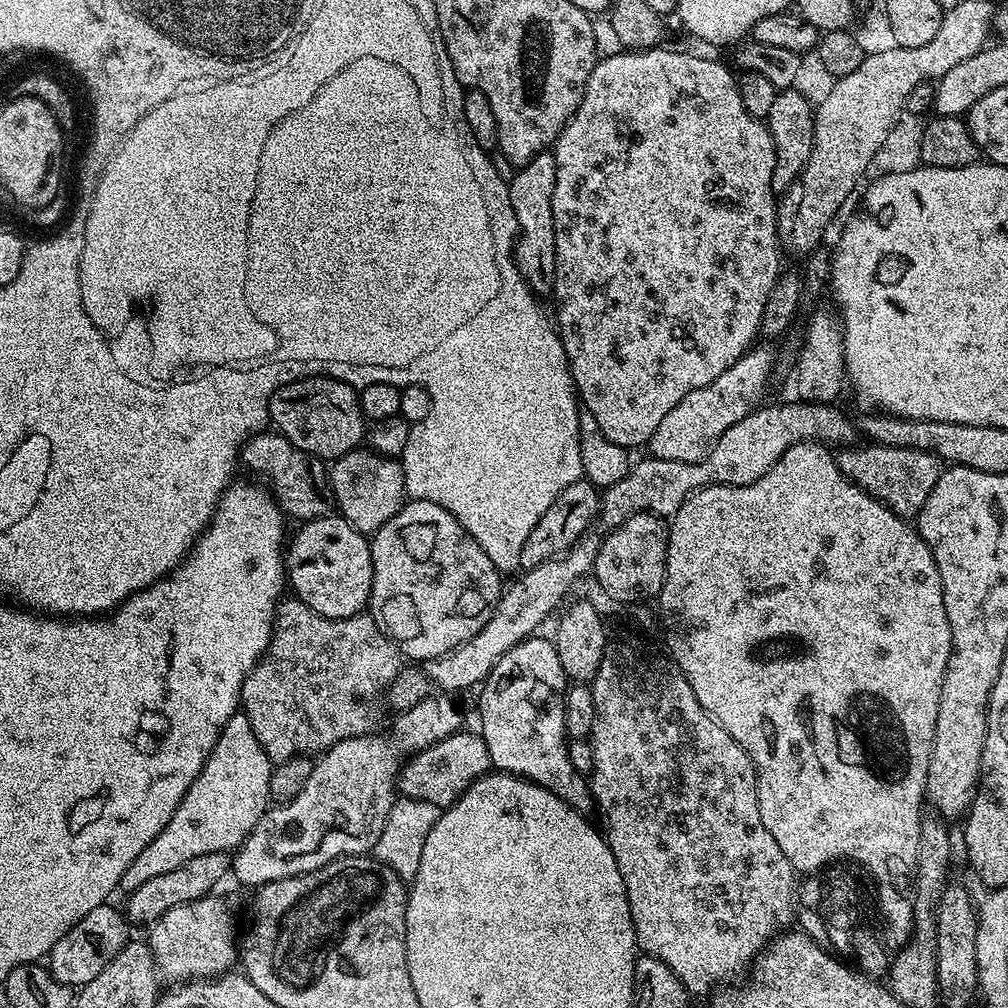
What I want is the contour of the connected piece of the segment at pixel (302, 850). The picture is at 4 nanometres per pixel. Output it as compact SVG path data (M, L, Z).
M448 694L427 696L397 715L400 717L392 724L392 736L351 736L349 740L329 748L313 763L310 778L306 778L306 786L302 786L298 795L288 804L269 807L244 843L235 849L230 864L234 876L236 872L242 883L259 886L270 880L285 880L291 876L301 876L304 872L316 872L330 861L345 856L371 853L382 834L382 826L386 826L392 805L398 799L398 777L406 757L461 731L460 712L452 700L455 699Z

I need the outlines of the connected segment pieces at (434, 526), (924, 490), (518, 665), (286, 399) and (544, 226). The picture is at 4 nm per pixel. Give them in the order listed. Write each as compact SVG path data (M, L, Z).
M409 499L404 507L400 509L400 512L394 514L394 518L390 518L390 522L386 522L386 526L382 526L374 533L370 543L372 545L372 599L370 601L370 615L383 628L385 636L396 645L397 649L407 659L409 656L412 660L439 661L447 652L454 650L460 644L466 643L474 634L478 634L483 630L488 619L496 611L496 604L500 600L500 593L502 591L502 583L500 584L502 573L494 566L494 562L490 562L490 558L486 558L486 550L482 550L480 543L442 506L438 506L429 500Z
M875 442L865 443L865 448L859 446L844 446L835 453L836 465L842 474L864 492L870 493L875 500L886 505L895 516L915 518L919 516L926 498L930 498L930 490L934 490L934 482L938 482L942 471L942 461L933 452L923 452L913 448L895 448Z
M533 634L510 649L484 679L480 692L479 735L484 738L484 749L493 769L509 776L523 776L531 784L542 786L564 800L578 812L591 813L594 808L594 792L589 781L575 768L568 757L570 737L564 725L564 693L566 677L562 662L558 662L556 645L551 639L543 640L540 634Z
M306 376L302 380L295 380L289 384L283 384L268 403L268 414L275 431L285 436L298 450L306 454L316 456L325 462L335 462L347 452L355 452L361 447L360 439L365 439L366 421L364 411L360 405L359 391L345 380L331 376Z
M548 150L539 152L529 164L523 165L517 172L520 173L513 178L512 185L506 192L510 206L514 206L518 233L514 240L514 268L537 297L544 298L547 292L549 295L553 291L556 283L556 243L554 242L554 210L552 209L554 182L556 181L556 157Z

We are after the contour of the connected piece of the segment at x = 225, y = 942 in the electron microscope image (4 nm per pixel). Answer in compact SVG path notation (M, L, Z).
M209 894L182 906L174 906L162 918L151 925L149 936L146 936L148 948L156 963L157 973L168 982L200 982L205 978L225 975L232 963L238 960L238 936L236 940L236 920L232 917L232 908L217 894Z

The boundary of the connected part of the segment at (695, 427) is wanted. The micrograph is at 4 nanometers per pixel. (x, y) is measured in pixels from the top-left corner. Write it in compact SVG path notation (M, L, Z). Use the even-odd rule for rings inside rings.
M758 346L743 356L739 356L732 367L722 374L718 374L718 378L714 378L714 382L710 382L705 388L690 390L690 394L686 394L686 398L682 398L682 402L678 402L678 406L674 406L674 410L670 410L670 414L666 414L666 418L662 418L658 430L654 430L654 434L648 440L647 451L652 451L649 453L657 460L673 460L674 462L690 462L691 464L696 460L701 460L711 452L712 447L719 442L722 434L726 433L730 426L741 422L742 418L746 418L757 409L761 401L764 400L762 399L764 387L768 384L768 375L771 372L772 352L770 349Z

